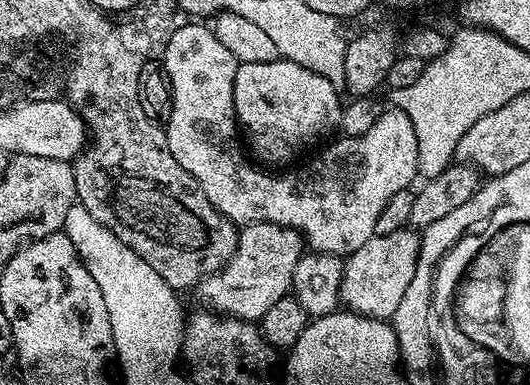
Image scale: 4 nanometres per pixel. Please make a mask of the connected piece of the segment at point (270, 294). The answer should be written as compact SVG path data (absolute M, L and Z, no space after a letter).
M253 222L247 231L253 244L238 243L237 252L229 263L213 276L200 281L201 296L206 305L230 317L258 321L263 313L275 302L279 302L290 291L293 271L303 255L303 240L294 229L283 228L280 224Z

